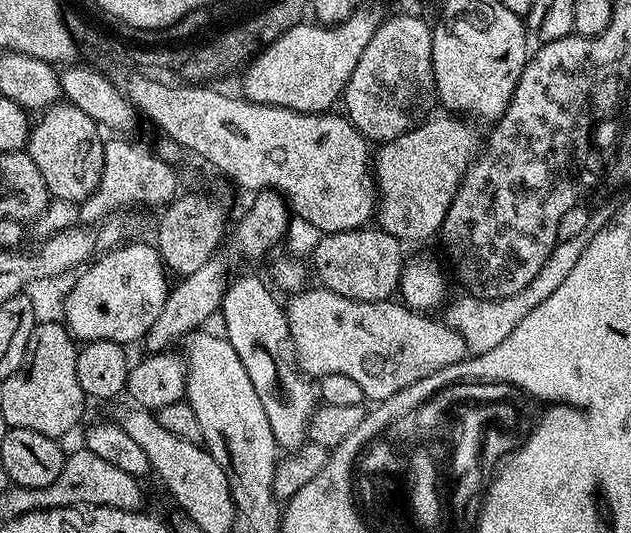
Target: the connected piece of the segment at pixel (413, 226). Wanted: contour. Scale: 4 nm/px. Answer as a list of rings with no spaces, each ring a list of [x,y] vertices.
[[[443,115],[434,117],[429,124],[412,127],[388,143],[381,143],[374,152],[378,193],[375,219],[383,232],[401,242],[428,240],[431,236],[433,239],[439,233],[464,172],[476,159],[482,144],[467,119]]]

